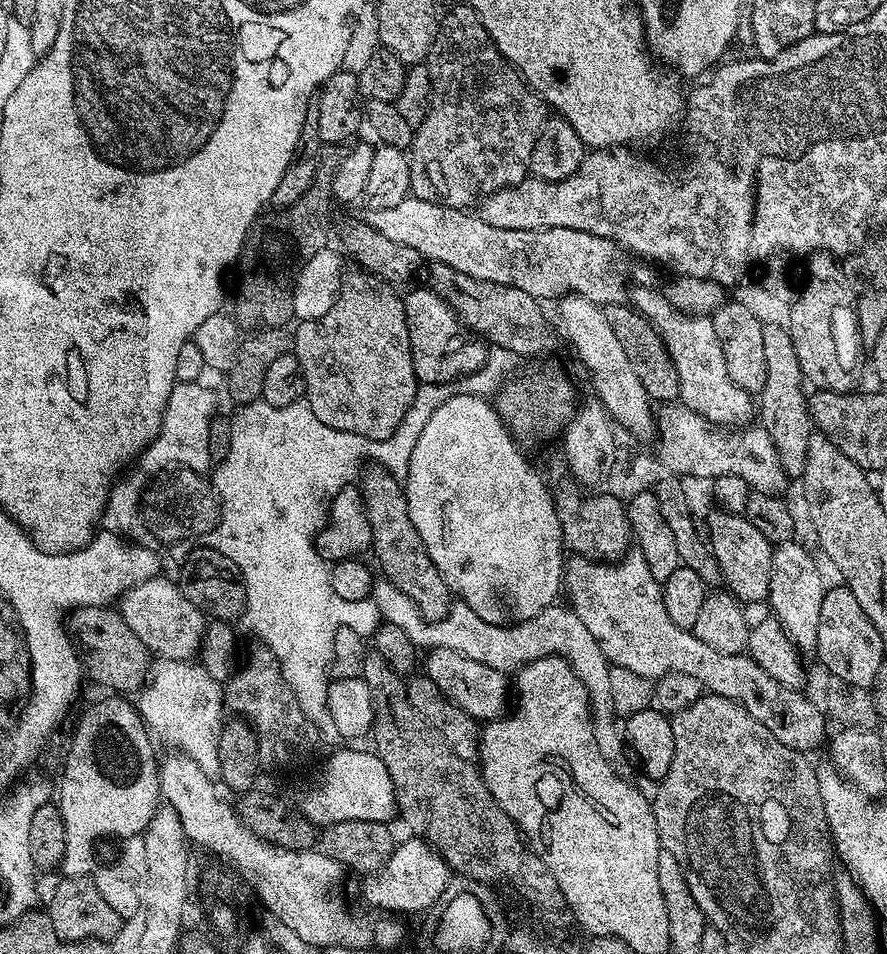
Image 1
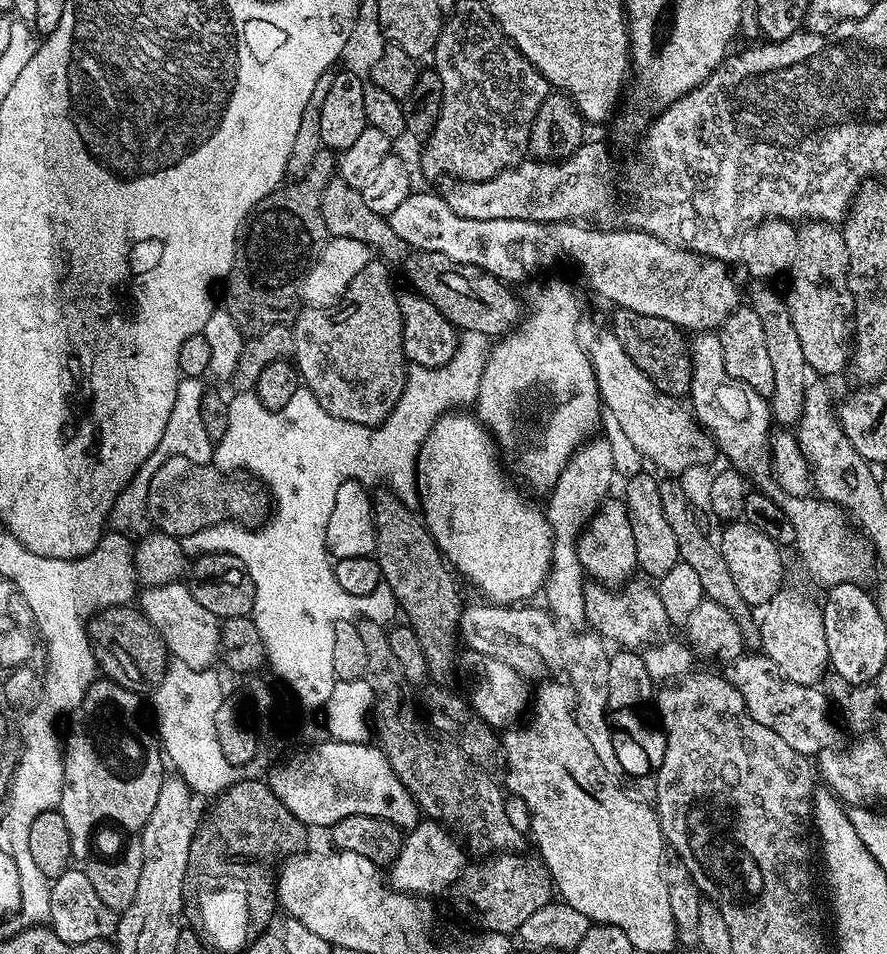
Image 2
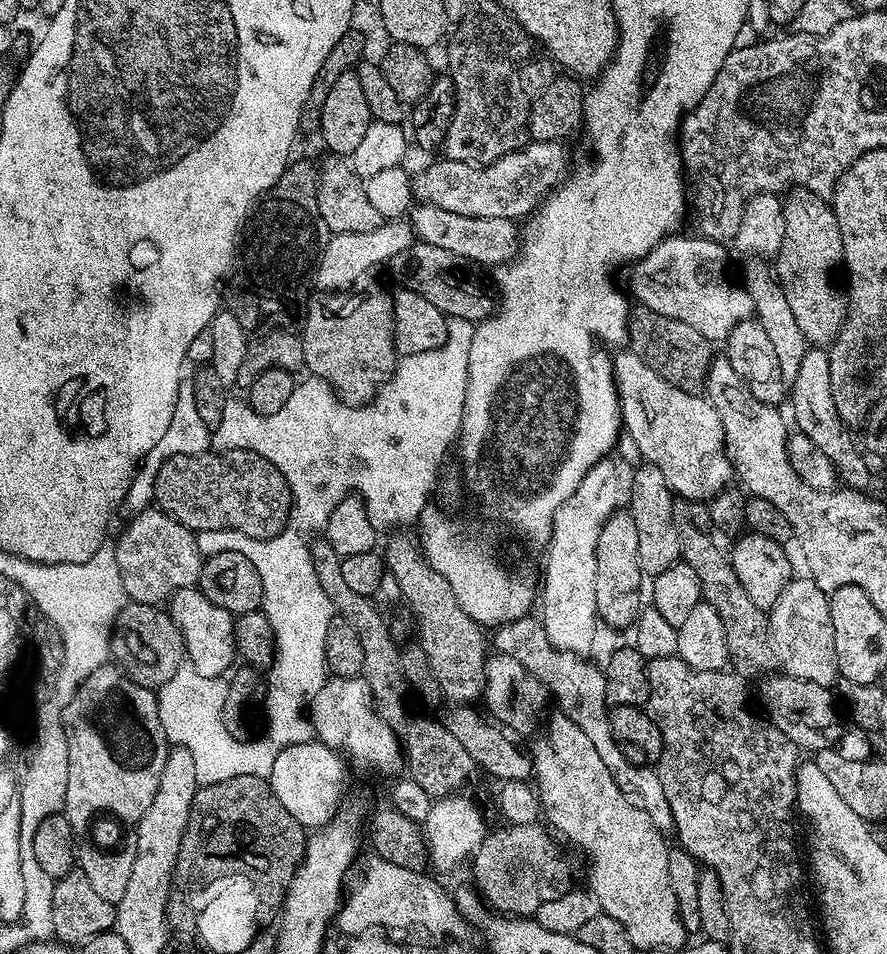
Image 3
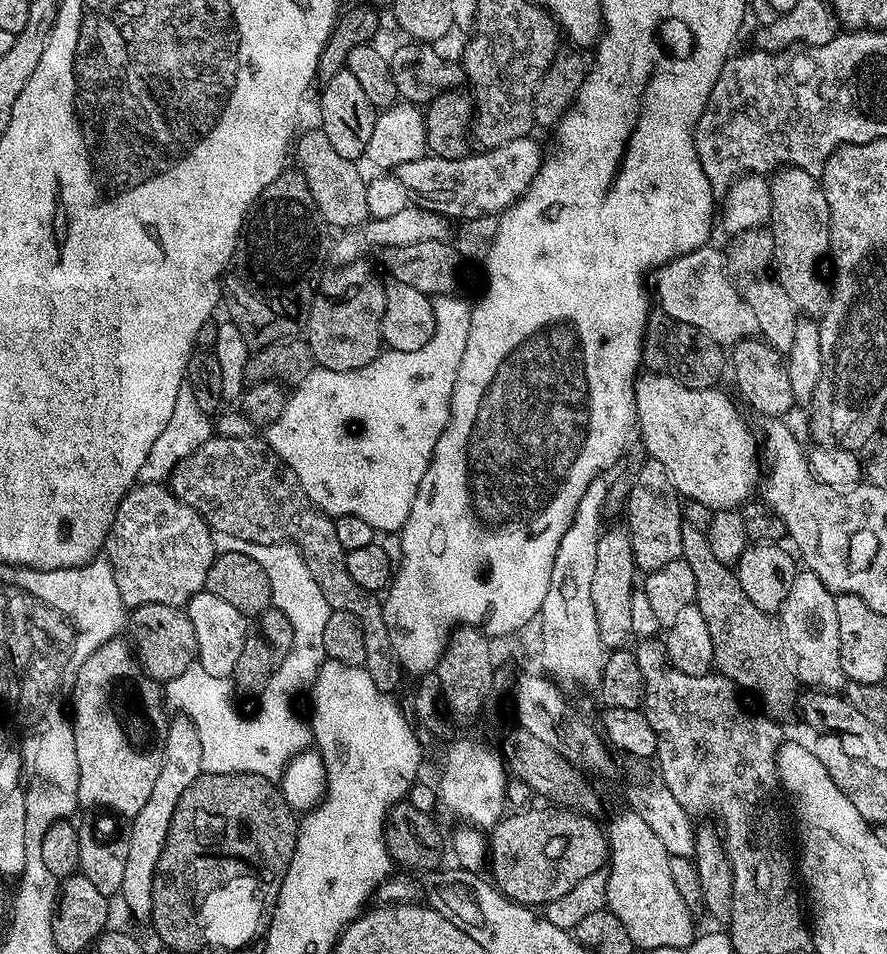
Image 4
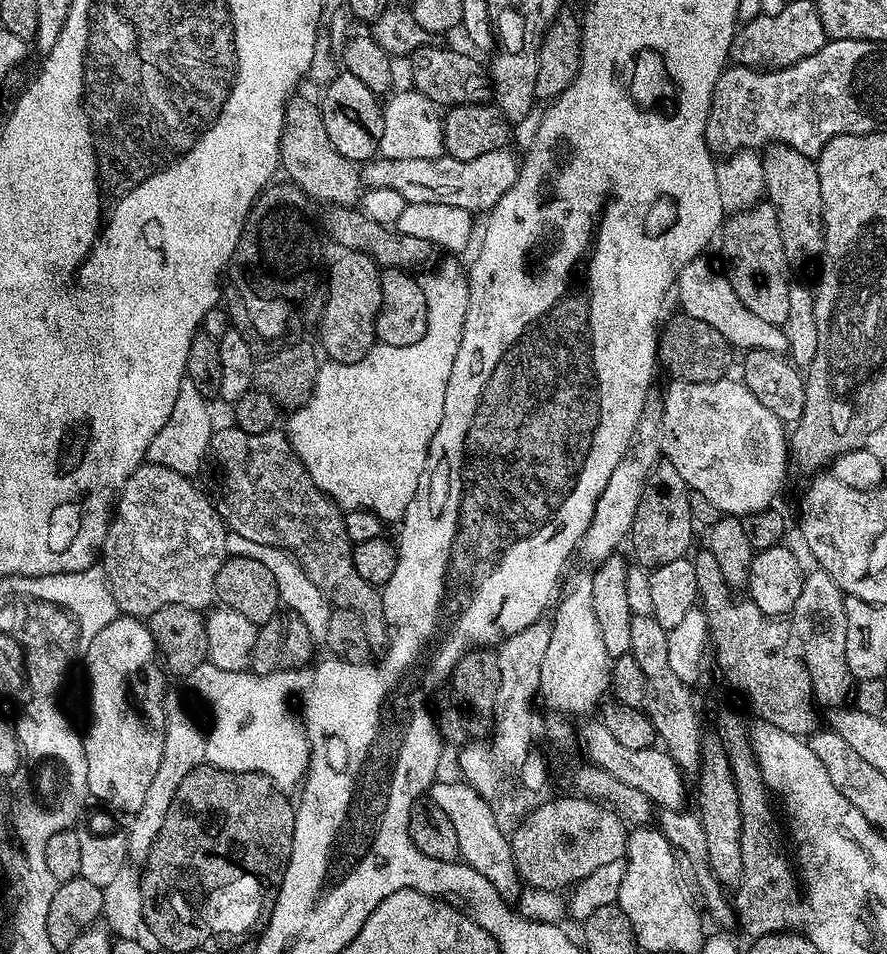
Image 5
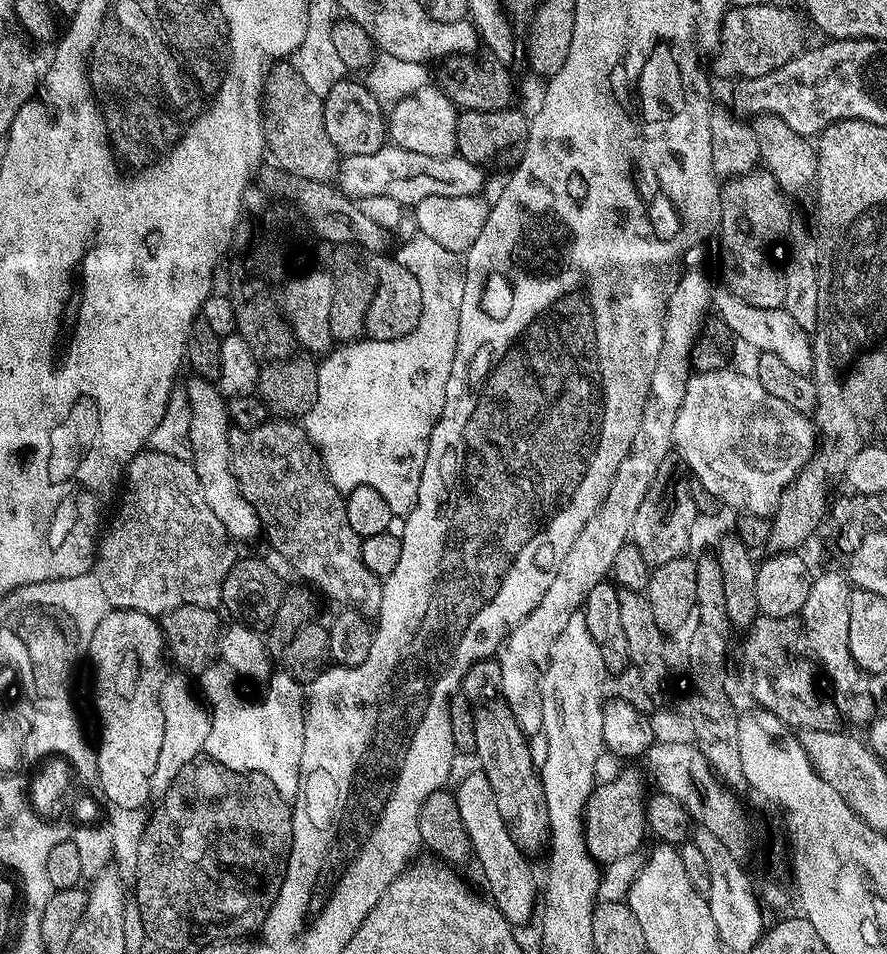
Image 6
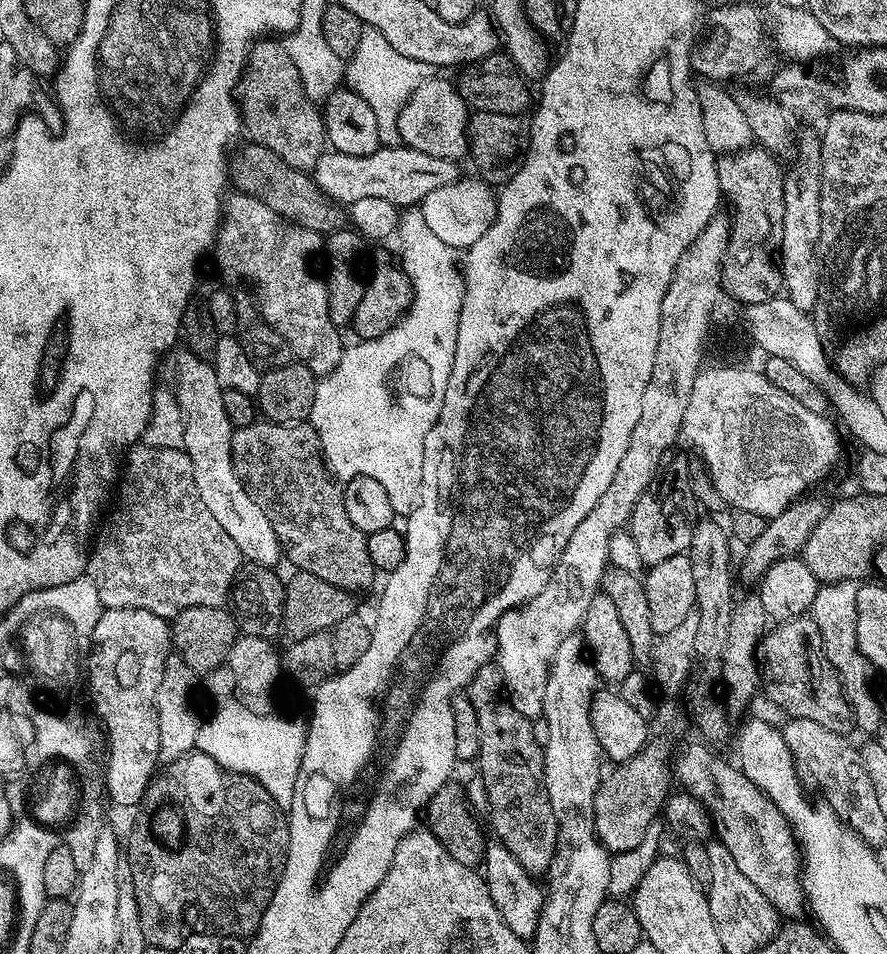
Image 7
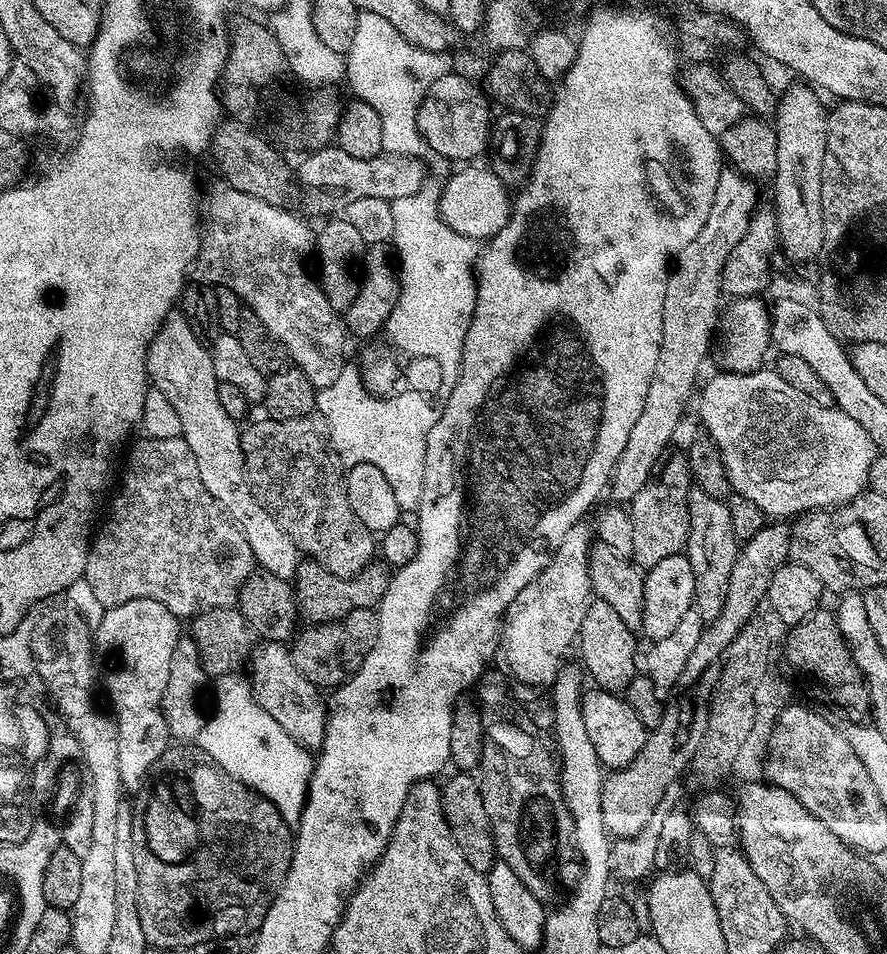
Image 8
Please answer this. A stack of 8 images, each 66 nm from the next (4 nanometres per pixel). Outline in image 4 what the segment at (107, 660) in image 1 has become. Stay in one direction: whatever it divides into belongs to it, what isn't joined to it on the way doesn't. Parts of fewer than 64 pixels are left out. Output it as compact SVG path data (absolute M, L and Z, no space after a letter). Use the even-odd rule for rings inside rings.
M147 604L131 609L126 620L130 643L143 675L167 682L182 674L196 660L196 635L187 611L175 604Z

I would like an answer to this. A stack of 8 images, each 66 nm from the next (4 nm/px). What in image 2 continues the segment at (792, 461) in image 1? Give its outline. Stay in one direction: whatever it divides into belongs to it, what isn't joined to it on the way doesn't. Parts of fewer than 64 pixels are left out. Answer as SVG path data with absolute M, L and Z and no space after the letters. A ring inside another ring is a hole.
M760 288L753 294L750 307L756 311L758 318L762 318L762 330L766 330L766 350L774 365L774 390L770 397L772 419L780 426L796 426L800 423L804 395L810 387L810 369L806 354L802 354L802 342L794 330L794 322L790 322L790 310L785 297L768 288Z

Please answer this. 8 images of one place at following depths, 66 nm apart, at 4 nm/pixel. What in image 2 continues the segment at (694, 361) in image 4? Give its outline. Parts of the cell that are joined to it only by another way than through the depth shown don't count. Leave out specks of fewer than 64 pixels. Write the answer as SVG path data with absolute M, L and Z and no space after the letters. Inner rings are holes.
M619 308L613 311L614 316L610 327L618 342L631 361L649 378L660 392L676 399L687 397L692 386L692 359L690 346L685 333L666 319L656 315L640 315L629 308Z

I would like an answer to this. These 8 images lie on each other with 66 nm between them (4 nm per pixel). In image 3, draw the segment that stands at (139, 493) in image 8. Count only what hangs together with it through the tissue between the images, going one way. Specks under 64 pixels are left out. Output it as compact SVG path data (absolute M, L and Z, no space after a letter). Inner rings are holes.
M149 506L135 513L131 519L132 521L125 526L120 541L115 541L114 544L118 558L118 570L122 574L125 597L138 604L159 605L171 598L178 590L193 587L199 581L202 563L202 557L193 532L186 525L179 524L172 516L161 512L155 506Z

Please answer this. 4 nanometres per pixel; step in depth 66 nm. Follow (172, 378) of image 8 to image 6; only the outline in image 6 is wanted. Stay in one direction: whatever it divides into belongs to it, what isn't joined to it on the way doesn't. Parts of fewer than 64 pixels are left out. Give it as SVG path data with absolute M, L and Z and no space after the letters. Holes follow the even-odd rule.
M199 374L193 375L193 377L186 389L188 405L192 411L188 442L190 462L196 468L200 479L200 489L204 495L204 501L206 506L210 506L210 510L216 515L218 522L222 522L222 526L228 531L228 535L232 537L233 541L252 540L256 535L258 537L261 535L262 525L258 514L240 492L238 482L232 473L232 463L228 453L230 421L225 397L211 379Z

